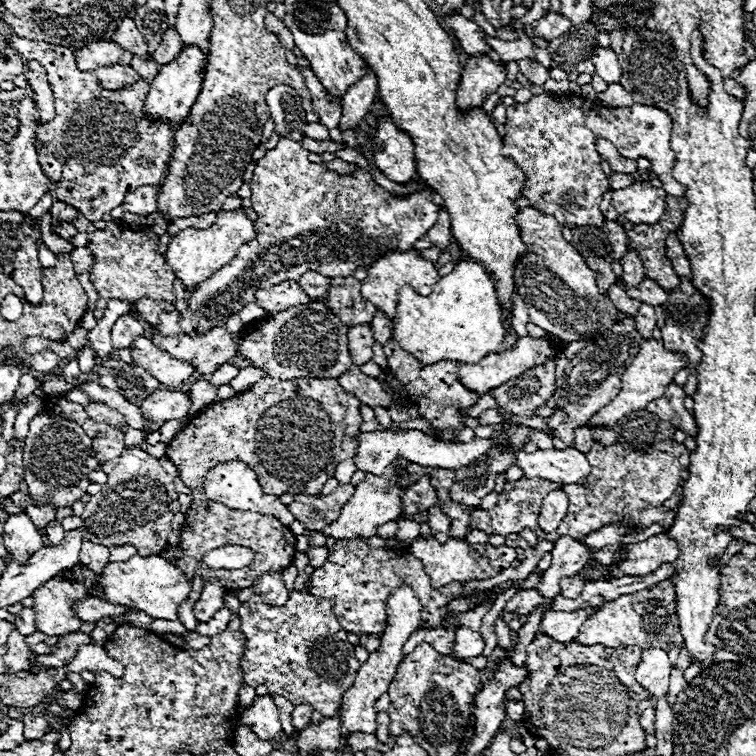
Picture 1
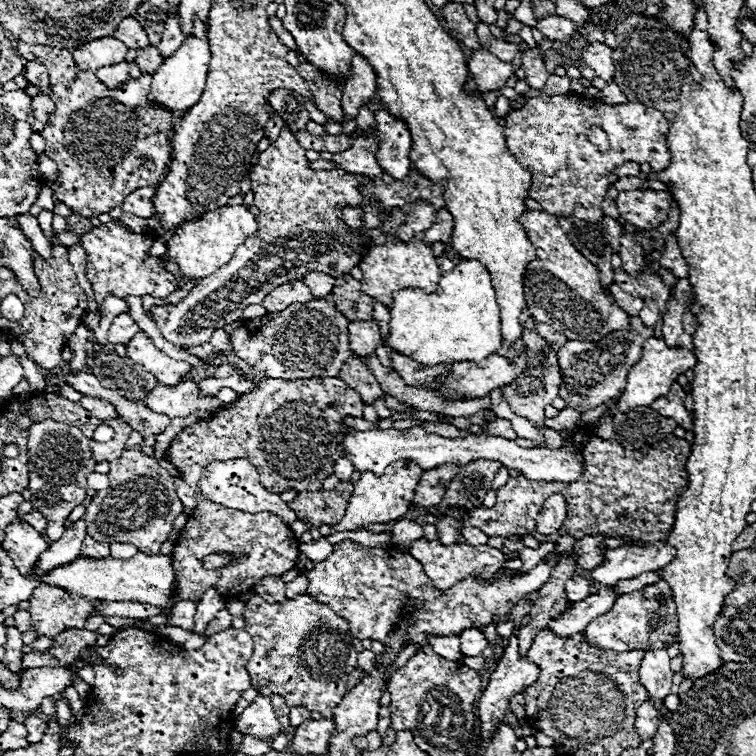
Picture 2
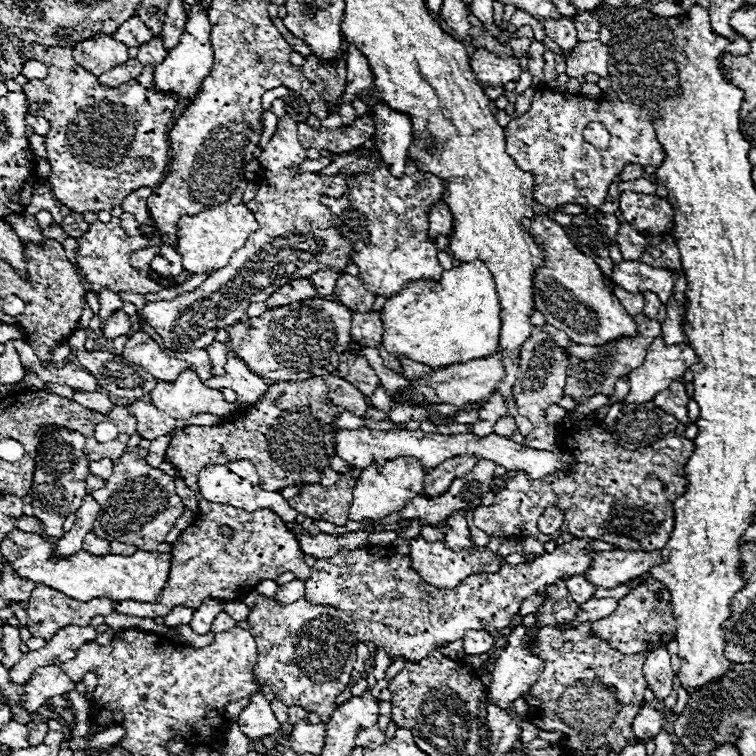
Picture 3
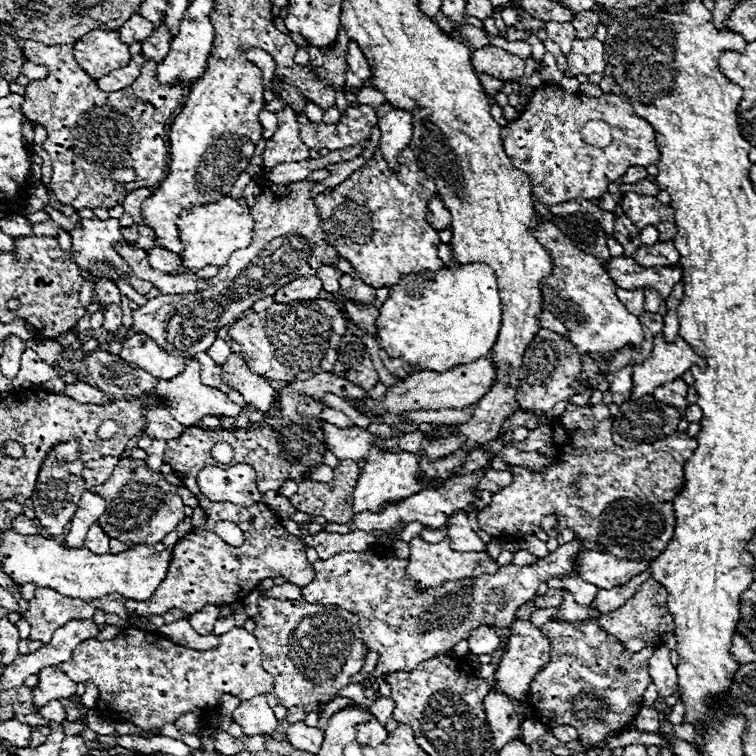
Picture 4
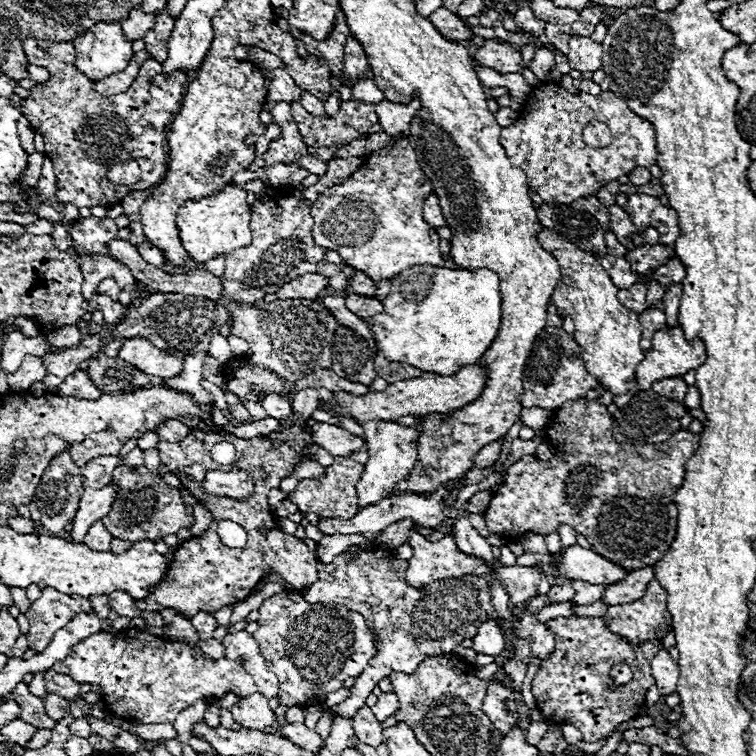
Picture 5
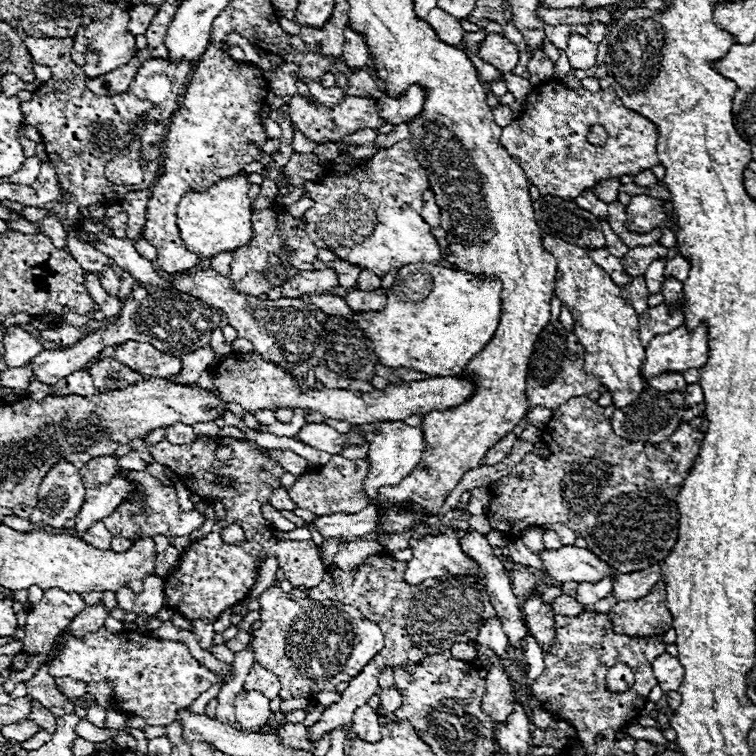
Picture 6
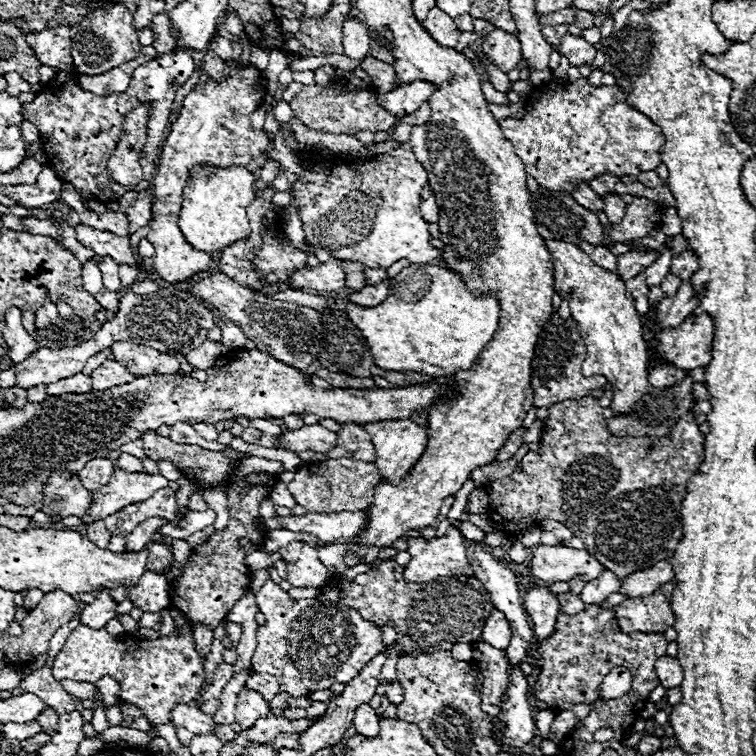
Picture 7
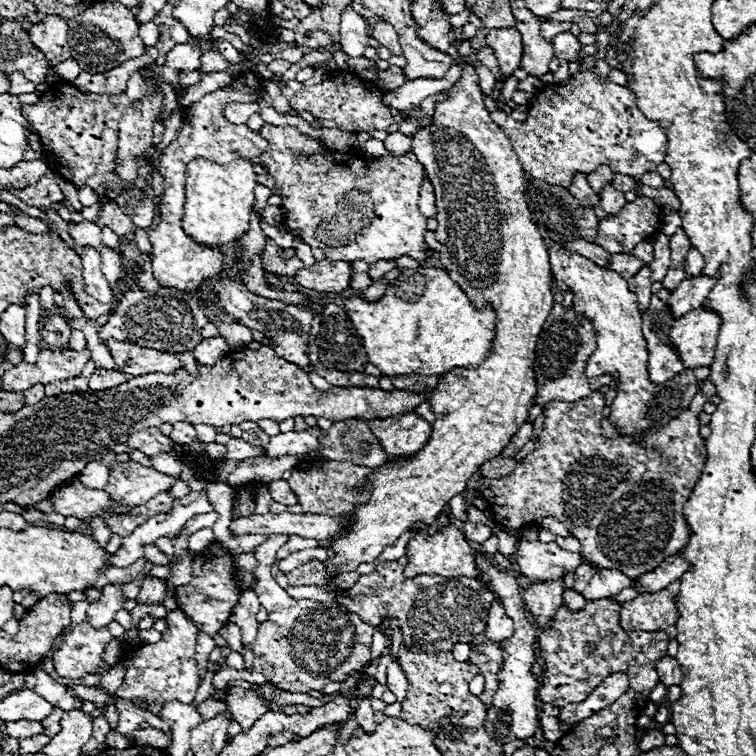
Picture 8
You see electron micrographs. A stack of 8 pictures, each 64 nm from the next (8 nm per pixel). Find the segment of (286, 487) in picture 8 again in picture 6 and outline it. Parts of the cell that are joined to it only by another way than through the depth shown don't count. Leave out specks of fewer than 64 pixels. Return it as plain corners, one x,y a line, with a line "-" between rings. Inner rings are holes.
276,488
276,490
272,490
272,494
270,494
270,504
276,508
276,510
296,510
296,504
292,502
292,498
288,496
288,490
286,488

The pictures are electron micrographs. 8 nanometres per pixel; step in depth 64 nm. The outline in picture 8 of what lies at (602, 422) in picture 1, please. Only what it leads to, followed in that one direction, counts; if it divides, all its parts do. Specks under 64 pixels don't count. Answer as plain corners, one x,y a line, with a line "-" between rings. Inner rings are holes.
692,310
670,328
670,340
680,352
686,368
710,366
716,354
720,316
714,310

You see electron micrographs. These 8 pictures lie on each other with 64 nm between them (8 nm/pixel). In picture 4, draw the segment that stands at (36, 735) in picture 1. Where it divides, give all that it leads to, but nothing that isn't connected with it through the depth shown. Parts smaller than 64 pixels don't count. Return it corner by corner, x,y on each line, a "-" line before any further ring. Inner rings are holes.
34,726
32,728
32,738
30,738
30,748
36,748
36,746
44,744
48,734
50,734
50,728
46,728
46,726

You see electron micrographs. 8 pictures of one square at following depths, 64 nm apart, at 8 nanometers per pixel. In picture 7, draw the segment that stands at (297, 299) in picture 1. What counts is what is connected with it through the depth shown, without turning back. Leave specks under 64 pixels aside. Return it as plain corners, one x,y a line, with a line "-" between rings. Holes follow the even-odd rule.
330,258
328,262
322,262
314,268
302,268
300,272
292,274
290,280
292,288
312,288
318,292
332,292
344,288
344,270
342,262
336,258

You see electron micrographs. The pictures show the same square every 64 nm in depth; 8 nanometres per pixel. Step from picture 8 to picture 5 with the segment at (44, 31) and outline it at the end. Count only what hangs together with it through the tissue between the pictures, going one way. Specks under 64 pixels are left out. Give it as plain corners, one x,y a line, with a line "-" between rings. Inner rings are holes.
22,40
24,52
30,64
48,68
50,78
36,84
30,96
22,100
20,112
40,130
44,136
44,154
54,162
58,180
58,200
72,202
78,208
102,206
112,208
132,190
148,190
156,186
166,172
166,132
172,122
172,114
178,112
180,100
186,92
188,76
184,70
172,74
162,72
158,60
146,60
126,92
116,96
100,96
92,90
90,80
74,64
72,42
50,42
50,40
-
136,158
142,170
142,182
132,188
112,184
106,178
108,164
116,160

